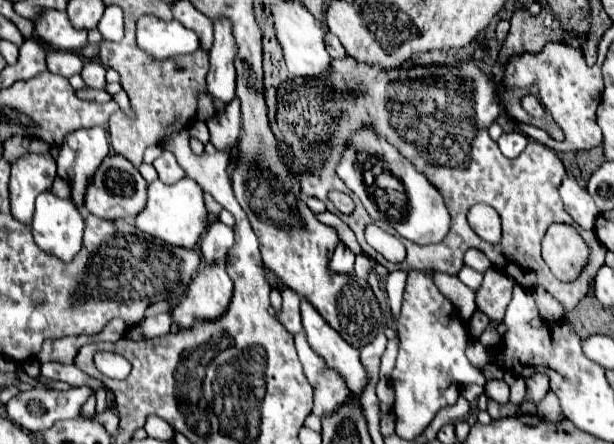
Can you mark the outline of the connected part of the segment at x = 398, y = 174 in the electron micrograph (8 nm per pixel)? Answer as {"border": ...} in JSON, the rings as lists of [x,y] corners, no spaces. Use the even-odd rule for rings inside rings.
{"border":[[[372,127],[356,129],[348,139],[344,155],[336,165],[336,175],[340,175],[346,187],[362,201],[371,217],[379,217],[382,211],[400,237],[416,245],[430,245],[440,243],[448,235],[452,219],[440,191]]]}

